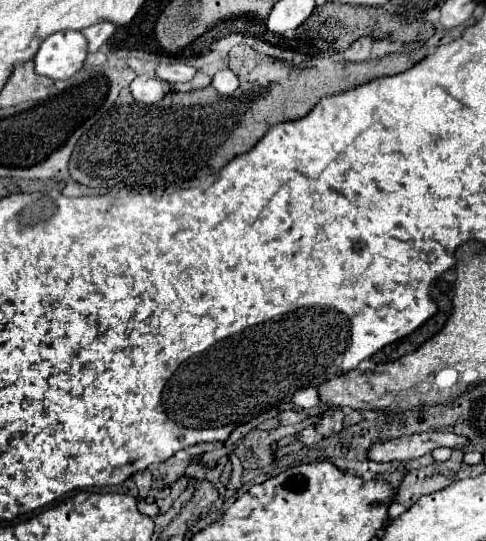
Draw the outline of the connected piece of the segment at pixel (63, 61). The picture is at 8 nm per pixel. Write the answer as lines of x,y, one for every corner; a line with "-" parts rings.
58,32
40,46
34,56
34,70
38,76
68,80
84,68
86,56
86,38
80,32

